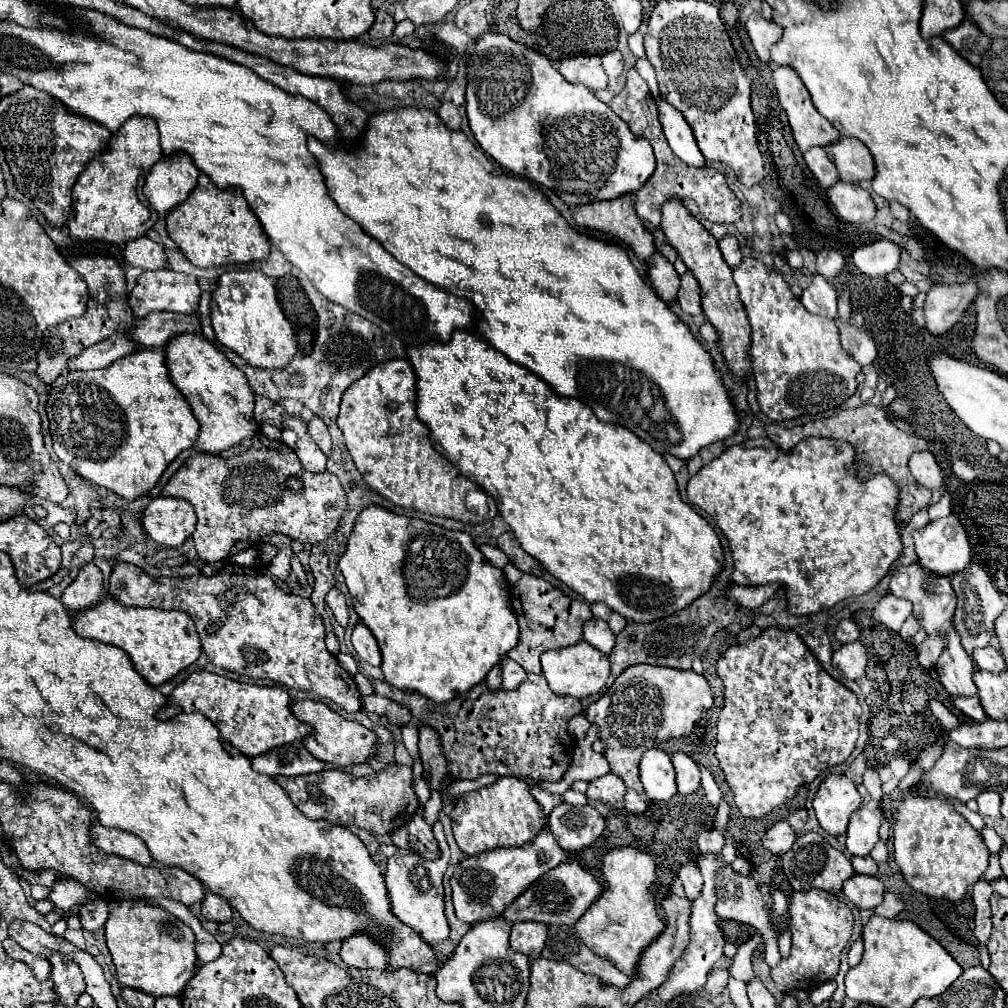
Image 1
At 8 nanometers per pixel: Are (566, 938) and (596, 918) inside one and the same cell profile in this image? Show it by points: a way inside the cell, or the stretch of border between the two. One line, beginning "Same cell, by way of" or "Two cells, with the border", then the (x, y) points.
Two cells, with the border (574, 927), (575, 932), (586, 944), (586, 947), (590, 948), (590, 951), (593, 951), (597, 956), (601, 956), (601, 958), (610, 960), (619, 969)

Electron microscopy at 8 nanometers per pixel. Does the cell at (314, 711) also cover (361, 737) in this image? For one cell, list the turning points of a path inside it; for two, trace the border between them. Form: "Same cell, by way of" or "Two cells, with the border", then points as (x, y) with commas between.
Same cell, by way of (334, 738)

